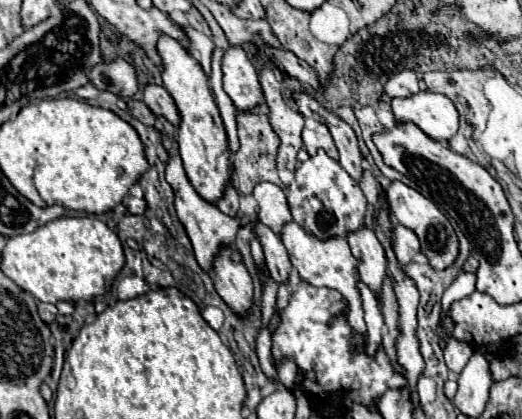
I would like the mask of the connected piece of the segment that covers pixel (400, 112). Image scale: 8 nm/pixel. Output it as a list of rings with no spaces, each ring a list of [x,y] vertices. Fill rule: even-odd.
[[[420,91],[406,99],[392,99],[392,111],[398,121],[414,123],[434,141],[448,141],[458,131],[458,111],[440,93]]]

